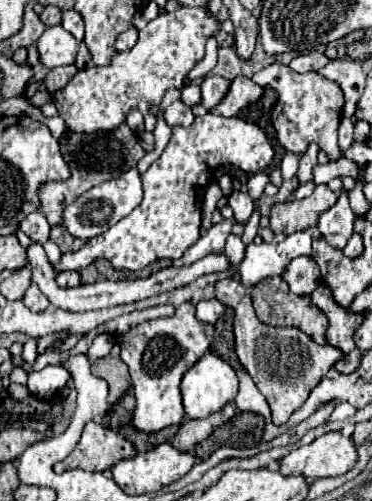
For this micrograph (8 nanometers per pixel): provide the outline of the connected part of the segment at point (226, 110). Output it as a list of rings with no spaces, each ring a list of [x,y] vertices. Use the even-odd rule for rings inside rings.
[[[237,76],[231,82],[231,88],[229,88],[227,96],[223,98],[223,102],[219,106],[215,106],[213,112],[221,114],[221,116],[235,116],[247,104],[259,100],[261,94],[263,94],[261,86],[257,86],[253,80],[249,80],[245,76]]]

